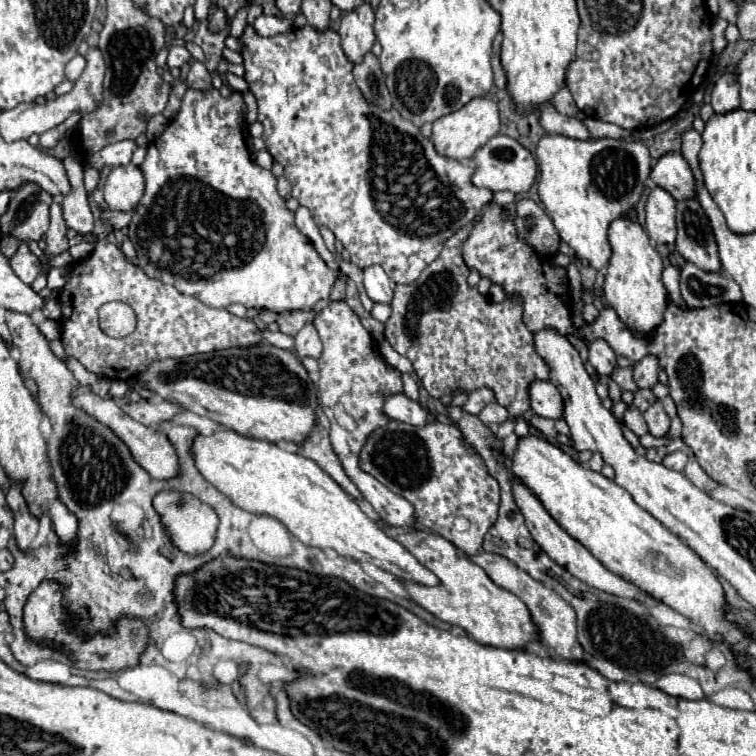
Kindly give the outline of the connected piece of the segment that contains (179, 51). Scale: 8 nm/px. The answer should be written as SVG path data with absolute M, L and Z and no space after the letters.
M171 45L169 47L169 59L167 65L169 67L181 67L183 63L187 63L191 57L191 53L185 49L185 45Z

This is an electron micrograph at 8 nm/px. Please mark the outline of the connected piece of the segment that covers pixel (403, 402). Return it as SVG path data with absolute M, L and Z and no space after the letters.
M403 393L399 395L389 395L385 399L385 415L395 419L395 421L401 421L401 423L409 423L409 425L427 425L433 417L431 413L427 411L427 407L419 405L417 401L411 401L407 399Z

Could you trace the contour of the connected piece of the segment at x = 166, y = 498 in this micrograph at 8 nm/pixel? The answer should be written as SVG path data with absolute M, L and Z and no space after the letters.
M163 489L153 497L153 507L161 517L161 523L167 529L171 543L179 551L195 557L195 555L207 553L207 549L211 549L211 545L215 543L219 517L217 517L215 509L211 509L207 503L199 501L195 495L183 493L183 491L173 491L173 489Z

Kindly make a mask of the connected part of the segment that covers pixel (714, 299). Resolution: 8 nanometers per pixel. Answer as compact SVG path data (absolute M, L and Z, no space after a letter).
M685 263L681 269L681 297L687 307L709 307L719 303L739 303L741 289L739 285L719 273L707 273L697 265Z

